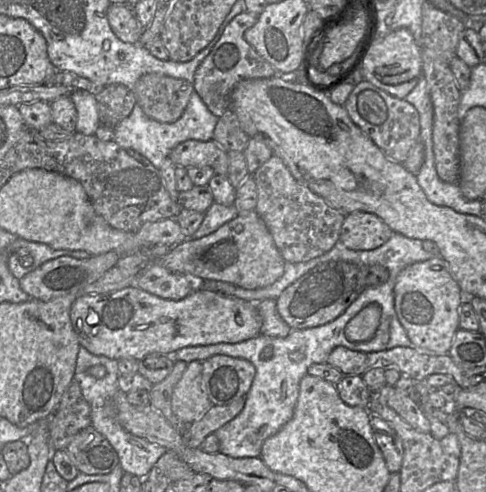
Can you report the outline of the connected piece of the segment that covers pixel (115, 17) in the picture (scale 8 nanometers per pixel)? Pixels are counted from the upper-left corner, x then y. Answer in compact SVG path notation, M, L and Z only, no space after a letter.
M111 4L107 10L107 19L118 39L125 43L138 43L144 28L140 25L130 5Z

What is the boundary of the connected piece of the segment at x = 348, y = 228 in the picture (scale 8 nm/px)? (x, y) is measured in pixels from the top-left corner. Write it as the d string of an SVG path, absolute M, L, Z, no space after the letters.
M355 211L345 215L339 240L351 250L372 250L388 241L393 233L377 215Z

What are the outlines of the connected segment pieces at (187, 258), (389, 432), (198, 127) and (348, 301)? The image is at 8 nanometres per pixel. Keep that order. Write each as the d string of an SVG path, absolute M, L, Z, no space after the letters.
M256 210L238 214L215 232L199 239L187 238L157 260L175 273L205 281L224 281L244 289L272 285L284 274L286 261L278 250L265 222Z
M371 416L375 442L381 450L390 473L399 472L404 457L404 447L396 431L380 416Z
M195 89L181 117L173 123L161 123L145 115L138 104L131 113L114 128L113 140L123 148L132 149L147 158L156 168L160 169L163 160L178 144L189 140L209 141L213 139L213 131L218 117L210 112Z
M328 261L311 269L277 298L276 308L291 329L307 329L329 323L340 316L367 288L386 282L388 270L381 265L358 265L347 261Z

